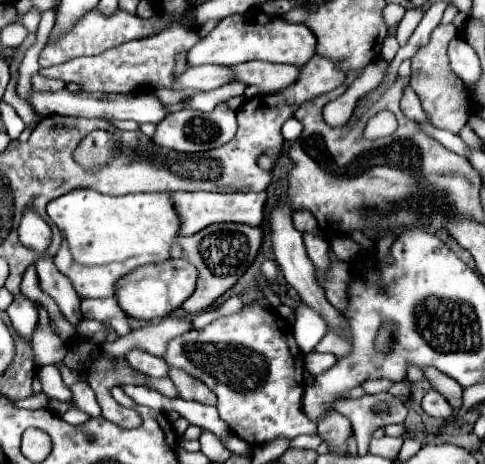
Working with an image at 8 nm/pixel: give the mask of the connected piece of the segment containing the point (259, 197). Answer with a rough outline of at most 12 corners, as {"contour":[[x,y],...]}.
{"contour":[[171,193],[179,235],[261,225],[261,193]]}

